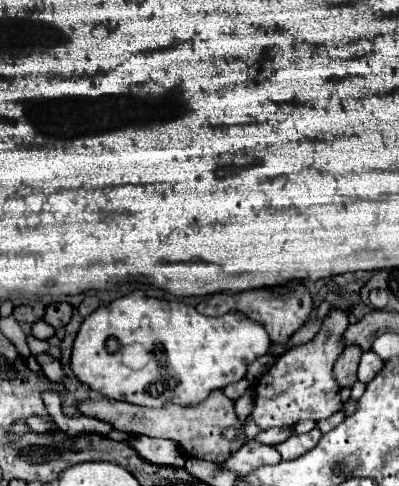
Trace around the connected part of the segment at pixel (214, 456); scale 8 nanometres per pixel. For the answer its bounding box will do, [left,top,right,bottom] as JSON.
[77,391,243,463]

